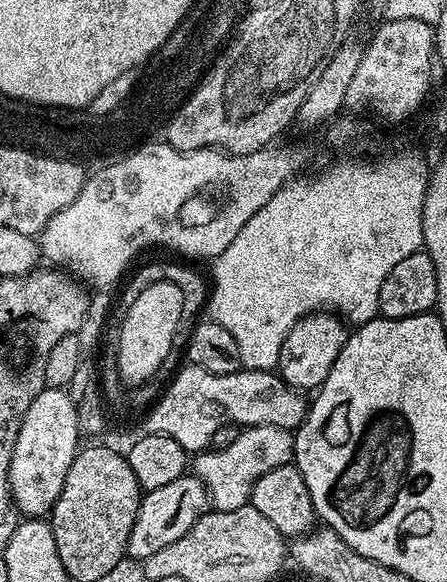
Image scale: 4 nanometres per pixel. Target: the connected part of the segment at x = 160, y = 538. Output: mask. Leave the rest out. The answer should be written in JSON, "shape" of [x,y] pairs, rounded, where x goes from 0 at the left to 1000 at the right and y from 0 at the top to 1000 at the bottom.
{"shape":[[[430,814],[405,816],[391,826],[360,835],[345,844],[318,849],[311,881],[302,888],[302,902],[293,902],[293,923],[289,924],[286,959],[322,964],[338,957],[338,950],[356,950],[365,936],[383,936],[383,930],[400,930],[445,888],[470,876],[468,849],[450,825]]]}

